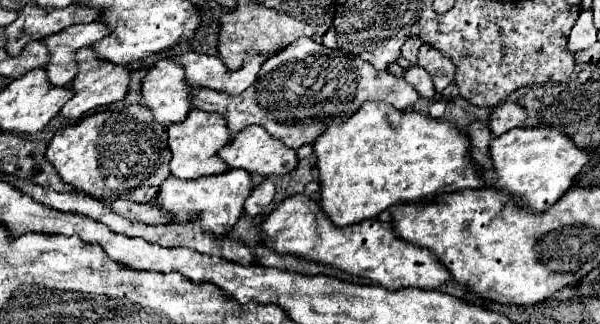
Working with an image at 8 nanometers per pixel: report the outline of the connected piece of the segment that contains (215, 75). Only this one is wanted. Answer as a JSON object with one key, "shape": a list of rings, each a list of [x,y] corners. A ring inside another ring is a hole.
{"shape":[[[185,52],[173,60],[185,68],[185,80],[189,84],[207,86],[235,96],[253,84],[263,60],[267,58],[247,56],[247,64],[243,64],[243,68],[237,72],[229,70],[217,56],[205,56],[197,52]]]}

